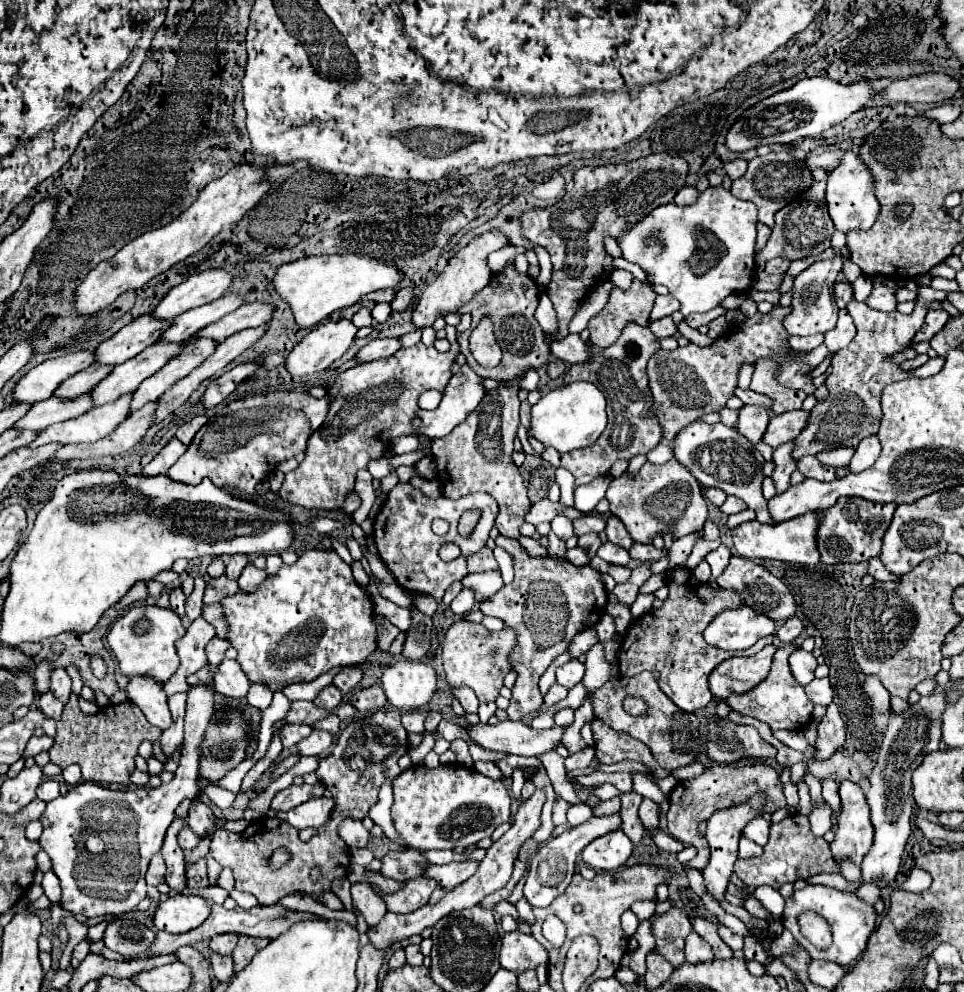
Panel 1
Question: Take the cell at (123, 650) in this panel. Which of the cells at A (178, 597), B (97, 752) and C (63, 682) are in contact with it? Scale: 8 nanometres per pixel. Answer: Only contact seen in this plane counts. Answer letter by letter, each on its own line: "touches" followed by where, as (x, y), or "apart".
A: touches (175, 612)
B: apart
C: apart

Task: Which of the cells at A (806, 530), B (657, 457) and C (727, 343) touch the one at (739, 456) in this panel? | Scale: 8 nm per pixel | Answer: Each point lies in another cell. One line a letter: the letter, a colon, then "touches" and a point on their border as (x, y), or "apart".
A: touches (764, 524)
B: touches (672, 450)
C: touches (684, 428)

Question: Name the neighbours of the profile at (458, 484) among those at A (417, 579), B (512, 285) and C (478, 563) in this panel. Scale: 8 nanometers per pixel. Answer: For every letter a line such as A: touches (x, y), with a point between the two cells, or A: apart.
A: touches (476, 492)
B: touches (515, 376)
C: apart

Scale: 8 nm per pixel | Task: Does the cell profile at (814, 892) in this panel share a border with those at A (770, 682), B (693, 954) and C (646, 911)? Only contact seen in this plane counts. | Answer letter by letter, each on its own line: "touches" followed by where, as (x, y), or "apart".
A: apart
B: apart
C: apart

